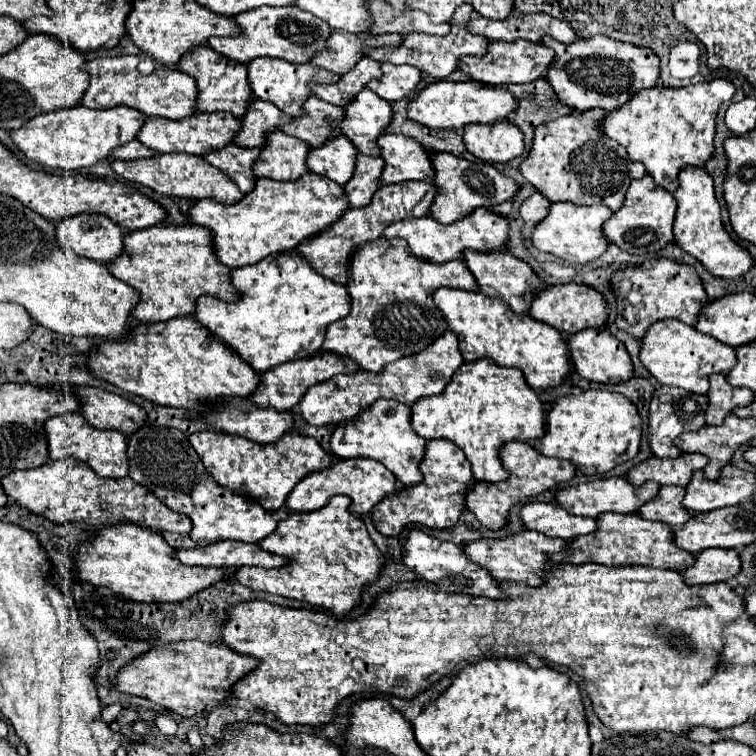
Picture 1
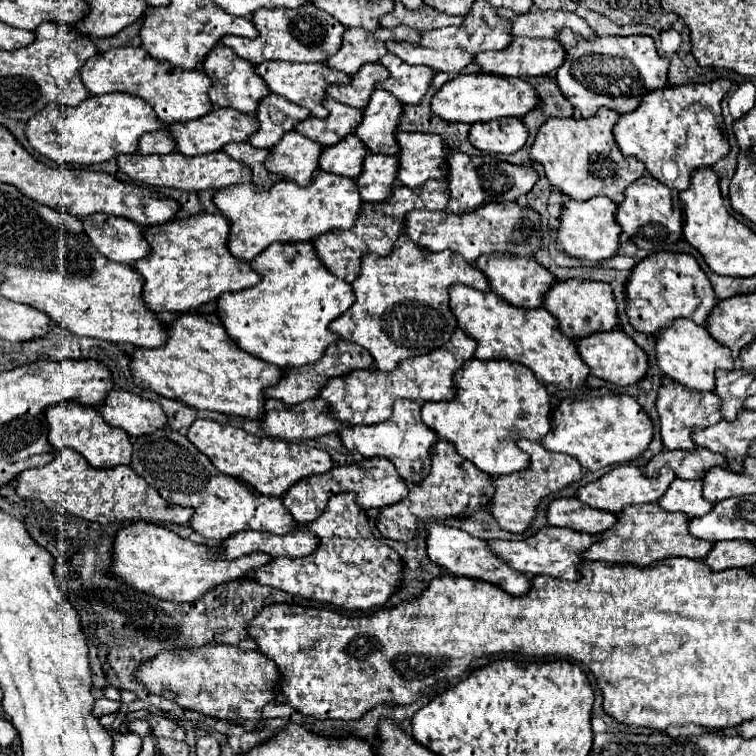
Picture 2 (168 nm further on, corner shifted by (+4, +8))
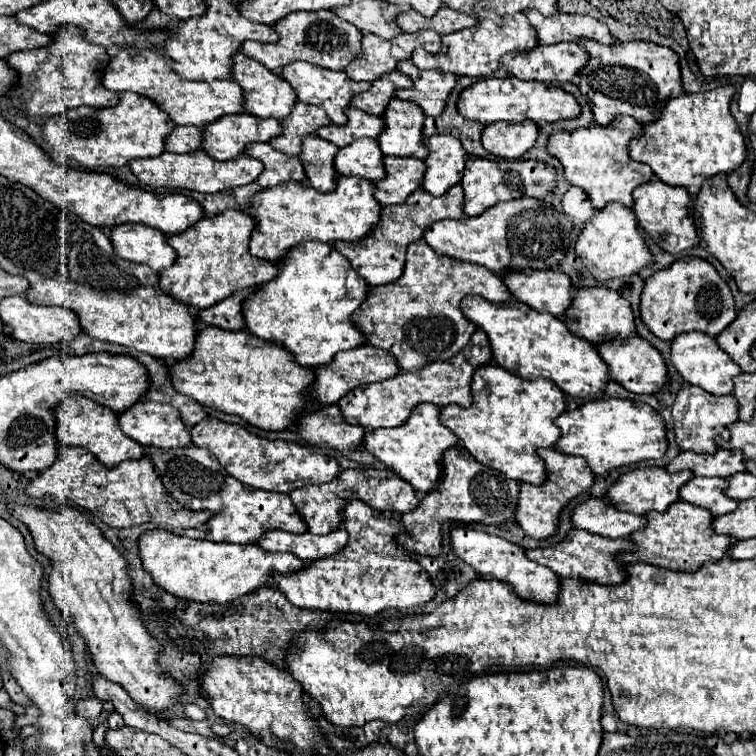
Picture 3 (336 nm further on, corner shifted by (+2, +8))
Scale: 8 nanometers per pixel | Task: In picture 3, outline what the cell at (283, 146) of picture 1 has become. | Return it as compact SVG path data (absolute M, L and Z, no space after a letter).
M315 134L303 138L299 160L305 168L305 176L311 180L311 186L319 192L331 192L331 188L335 186L337 172L333 168L333 158L337 150L339 148L335 144L325 142Z

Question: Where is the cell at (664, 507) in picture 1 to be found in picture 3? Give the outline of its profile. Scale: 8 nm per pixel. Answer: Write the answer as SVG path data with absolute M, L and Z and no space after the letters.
M691 478L681 490L679 490L679 500L697 504L705 510L709 510L713 516L733 512L737 508L735 500L729 500L723 496L725 490L725 480L717 478Z

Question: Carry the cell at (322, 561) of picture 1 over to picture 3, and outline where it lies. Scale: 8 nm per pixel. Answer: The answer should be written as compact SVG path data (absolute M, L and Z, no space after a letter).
M351 500L341 510L341 526L349 532L347 544L333 556L307 562L297 572L273 574L273 582L297 608L333 610L345 614L375 616L385 610L409 612L433 598L435 588L425 570L395 544L401 526L361 500Z

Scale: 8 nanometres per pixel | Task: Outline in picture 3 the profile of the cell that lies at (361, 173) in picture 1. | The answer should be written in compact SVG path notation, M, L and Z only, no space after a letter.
M383 158L385 178L375 182L375 200L381 206L403 204L405 198L415 192L423 180L425 166L417 158Z

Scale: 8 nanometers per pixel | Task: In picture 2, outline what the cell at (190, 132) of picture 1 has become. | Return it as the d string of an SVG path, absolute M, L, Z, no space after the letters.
M215 108L207 116L201 116L191 122L179 122L179 124L165 124L165 128L171 132L171 136L177 140L177 150L187 154L187 156L197 156L197 154L209 154L209 152L219 152L225 144L231 142L245 142L253 132L259 130L259 120L249 114L241 114L233 108Z

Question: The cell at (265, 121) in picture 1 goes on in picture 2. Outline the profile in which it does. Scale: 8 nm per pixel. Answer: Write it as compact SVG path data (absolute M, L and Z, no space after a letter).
M269 94L263 98L257 110L257 120L261 126L255 136L249 138L249 142L257 148L273 148L285 132L295 130L295 126L307 118L311 118L311 112L307 108L301 108L283 96Z

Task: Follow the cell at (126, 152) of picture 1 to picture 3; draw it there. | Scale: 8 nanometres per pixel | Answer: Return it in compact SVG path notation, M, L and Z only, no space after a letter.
M175 126L165 138L165 152L193 152L201 146L201 128L199 126Z

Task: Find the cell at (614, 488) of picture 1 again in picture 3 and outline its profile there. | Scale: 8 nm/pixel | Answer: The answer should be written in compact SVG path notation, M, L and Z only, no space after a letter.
M637 468L637 470L623 474L619 480L615 480L609 486L605 500L609 500L609 504L619 508L621 512L631 512L631 514L639 514L639 516L647 514L649 510L665 512L665 508L669 508L669 504L673 504L679 498L679 488L689 478L693 478L693 474L689 470L667 474L663 468Z

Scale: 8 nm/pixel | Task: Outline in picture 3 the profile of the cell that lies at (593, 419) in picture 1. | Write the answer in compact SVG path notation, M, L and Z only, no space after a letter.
M627 398L593 400L575 410L563 412L555 424L561 428L561 438L555 448L563 454L583 456L593 474L601 476L611 468L627 466L639 460L661 458L667 450L665 422L657 410L643 402L633 402Z

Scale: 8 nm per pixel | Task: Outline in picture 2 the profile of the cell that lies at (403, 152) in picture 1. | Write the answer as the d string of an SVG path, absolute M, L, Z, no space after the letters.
M399 132L399 182L409 188L419 188L427 180L447 178L449 150L439 134Z

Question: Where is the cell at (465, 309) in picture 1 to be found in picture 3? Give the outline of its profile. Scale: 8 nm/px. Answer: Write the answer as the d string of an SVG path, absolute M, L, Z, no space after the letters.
M481 296L463 298L461 310L469 322L477 324L487 334L493 360L505 370L529 380L551 380L563 392L579 398L595 398L597 394L603 394L603 388L609 382L605 362L597 354L595 346L569 332L561 318L537 312L517 300L495 304Z

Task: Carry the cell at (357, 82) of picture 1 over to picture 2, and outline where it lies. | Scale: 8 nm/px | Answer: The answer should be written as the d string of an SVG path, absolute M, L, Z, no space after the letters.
M379 62L375 64L365 64L353 78L349 86L331 86L327 88L327 94L335 98L337 102L343 102L347 106L363 110L369 104L371 92L375 90L377 82L387 80L389 72L383 68Z

